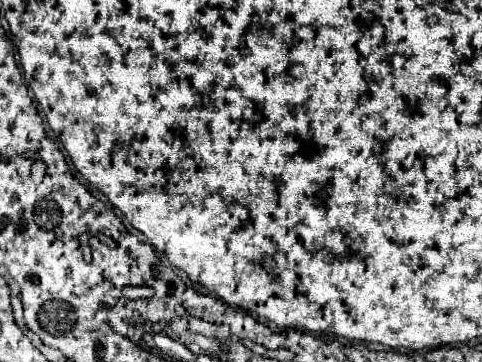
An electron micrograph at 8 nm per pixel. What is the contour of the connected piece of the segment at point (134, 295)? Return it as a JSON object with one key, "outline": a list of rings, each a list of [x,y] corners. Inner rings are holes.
{"outline":[[[126,286],[122,289],[122,295],[129,299],[149,298],[154,295],[154,290],[147,286],[132,287]]]}

